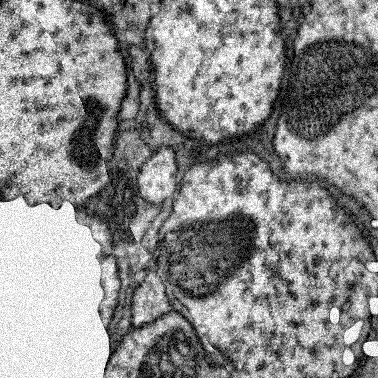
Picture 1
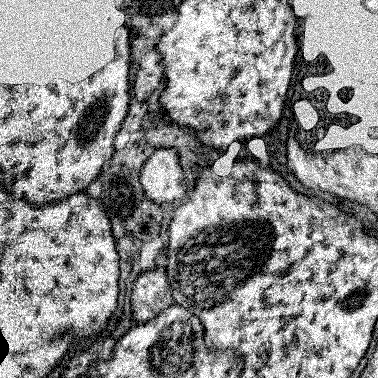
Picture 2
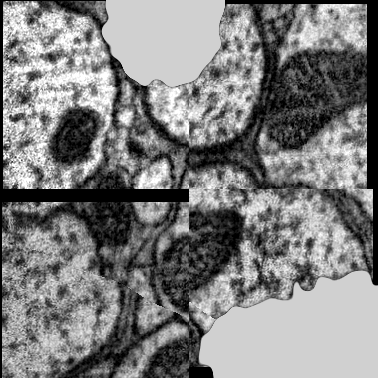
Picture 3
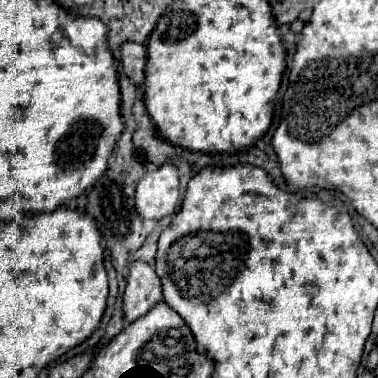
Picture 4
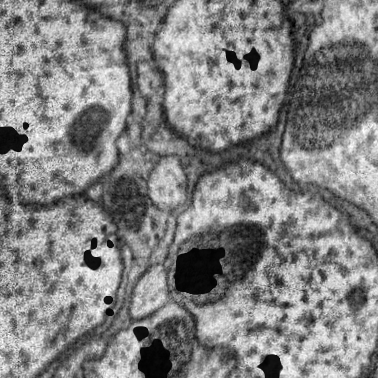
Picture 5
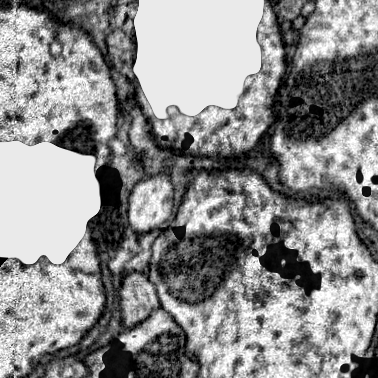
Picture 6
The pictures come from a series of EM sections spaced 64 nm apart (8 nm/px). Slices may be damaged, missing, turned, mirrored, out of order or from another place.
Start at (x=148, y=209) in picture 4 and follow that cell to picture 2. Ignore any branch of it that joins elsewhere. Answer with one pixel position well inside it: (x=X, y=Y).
(x=161, y=175)

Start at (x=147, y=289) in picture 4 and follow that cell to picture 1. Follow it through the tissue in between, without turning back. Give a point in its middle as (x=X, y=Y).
(x=149, y=301)

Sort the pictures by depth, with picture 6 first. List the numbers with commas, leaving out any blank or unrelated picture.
6, 4, 3, 1, 5, 2

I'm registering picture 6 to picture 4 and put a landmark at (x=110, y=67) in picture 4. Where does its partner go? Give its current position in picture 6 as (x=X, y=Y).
(x=105, y=67)

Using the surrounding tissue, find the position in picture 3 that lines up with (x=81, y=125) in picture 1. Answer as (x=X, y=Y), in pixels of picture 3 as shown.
(x=70, y=112)

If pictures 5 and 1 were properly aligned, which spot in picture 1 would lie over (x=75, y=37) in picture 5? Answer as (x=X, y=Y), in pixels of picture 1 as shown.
(x=73, y=24)

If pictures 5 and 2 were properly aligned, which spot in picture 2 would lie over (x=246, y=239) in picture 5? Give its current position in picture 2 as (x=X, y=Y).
(x=254, y=240)

